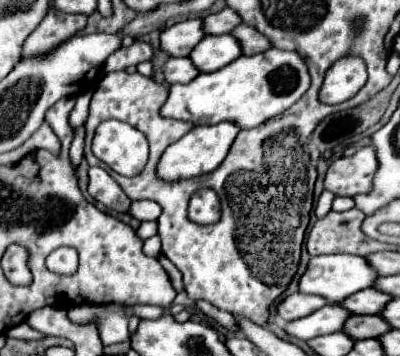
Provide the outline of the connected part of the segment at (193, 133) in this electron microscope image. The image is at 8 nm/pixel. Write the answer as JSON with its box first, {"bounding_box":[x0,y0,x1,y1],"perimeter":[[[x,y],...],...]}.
{"bounding_box":[156,123,238,183],"perimeter":[[[218,123],[218,125],[210,125],[210,127],[190,129],[182,139],[174,141],[162,153],[162,157],[158,161],[158,167],[156,167],[158,179],[162,183],[176,183],[176,181],[194,179],[198,175],[212,173],[224,161],[236,133],[238,133],[238,127],[234,127],[234,123]]]}

